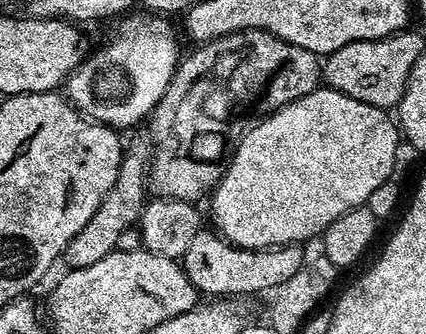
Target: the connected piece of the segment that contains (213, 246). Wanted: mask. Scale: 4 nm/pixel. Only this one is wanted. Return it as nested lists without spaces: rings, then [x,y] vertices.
[[[204,227],[199,230],[197,239],[189,243],[189,251],[185,251],[181,264],[196,290],[202,294],[212,293],[210,296],[215,299],[227,299],[235,295],[231,293],[266,294],[275,290],[303,266],[305,253],[301,250],[302,248],[294,245],[273,249],[242,249],[218,232]]]

